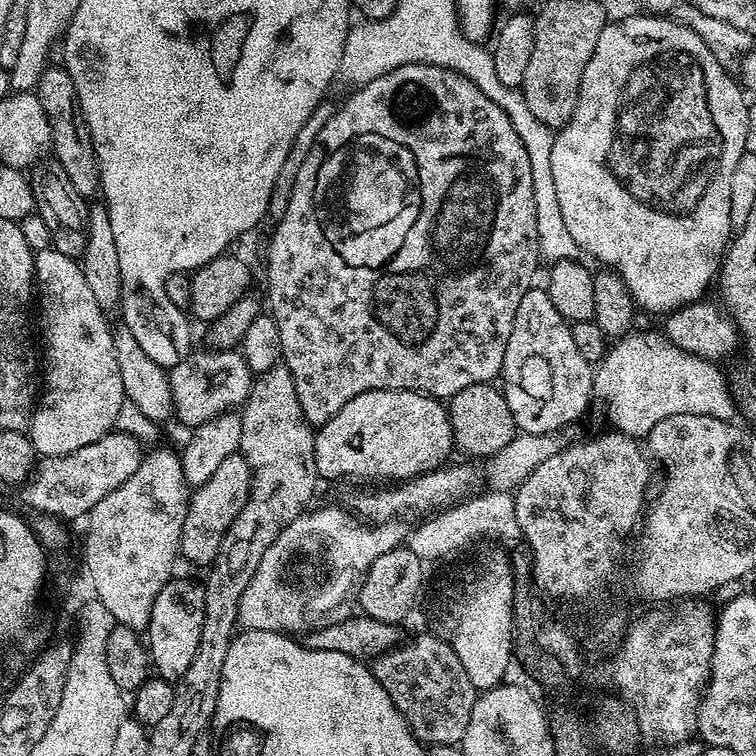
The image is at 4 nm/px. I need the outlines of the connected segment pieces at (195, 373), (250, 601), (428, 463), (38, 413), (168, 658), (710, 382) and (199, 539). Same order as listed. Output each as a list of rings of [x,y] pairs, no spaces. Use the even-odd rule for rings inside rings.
[[[218,348],[215,350],[193,350],[188,353],[178,366],[168,372],[168,381],[172,391],[172,411],[175,419],[181,420],[188,430],[205,424],[223,412],[239,409],[247,400],[254,373],[246,362],[243,352],[231,348]]]
[[[315,508],[305,510],[295,516],[286,526],[286,530],[282,530],[282,534],[274,538],[270,550],[262,554],[262,562],[258,562],[258,570],[254,570],[238,602],[236,619],[241,629],[266,630],[285,634],[303,634],[309,631],[325,618],[331,617],[328,615],[351,592],[353,595],[358,581],[379,555],[399,548],[405,543],[405,537],[410,529],[403,519],[369,524],[354,518],[353,513],[348,510],[343,512],[340,508]]]
[[[383,388],[377,392],[358,394],[338,414],[319,425],[314,446],[316,471],[321,477],[332,480],[335,476],[389,476],[389,481],[403,482],[424,472],[433,472],[449,463],[448,455],[454,452],[452,427],[448,409],[437,397],[422,392],[406,392],[399,388]]]
[[[51,246],[37,251],[34,256],[36,262],[35,283],[38,285],[38,308],[40,304],[40,316],[38,312],[38,328],[44,331],[44,352],[42,348],[42,376],[44,372],[44,384],[42,380],[42,395],[39,397],[38,403],[35,405],[32,419],[30,421],[30,435],[32,437],[32,445],[36,447],[37,457],[46,456],[65,456],[74,450],[82,450],[82,446],[90,446],[90,442],[98,442],[98,438],[102,438],[108,432],[113,431],[117,427],[116,419],[120,416],[120,411],[126,408],[126,397],[124,387],[122,386],[122,373],[118,371],[118,358],[114,354],[114,338],[110,327],[110,320],[106,313],[98,306],[98,302],[94,302],[94,294],[90,290],[90,286],[86,283],[83,267],[73,257],[62,254],[57,248]]]
[[[173,578],[154,598],[154,606],[150,610],[150,622],[146,629],[146,643],[151,667],[155,675],[161,680],[171,680],[173,682],[180,679],[182,674],[186,674],[190,661],[198,651],[198,638],[202,638],[202,618],[204,617],[204,586],[203,583],[195,584],[192,580],[179,580]]]
[[[633,331],[627,336],[619,337],[609,347],[608,353],[604,355],[604,359],[599,364],[595,365],[594,375],[592,378],[592,390],[597,401],[601,400],[604,403],[604,408],[608,411],[608,420],[613,429],[617,432],[625,432],[626,435],[633,438],[647,437],[650,430],[654,430],[654,426],[658,426],[658,422],[662,422],[662,418],[670,418],[674,414],[702,414],[703,416],[709,416],[710,418],[718,418],[719,420],[735,421],[738,416],[738,405],[736,403],[736,397],[732,394],[729,381],[724,381],[724,376],[719,372],[717,365],[713,361],[705,360],[700,356],[696,356],[694,353],[687,352],[686,349],[679,348],[678,345],[672,343],[671,340],[665,338],[663,335],[655,336],[652,332],[636,332]]]
[[[239,452],[230,454],[230,458],[218,465],[218,470],[206,482],[202,482],[189,495],[186,522],[182,522],[180,535],[180,556],[192,564],[211,565],[212,559],[218,554],[218,546],[222,546],[222,538],[226,538],[226,530],[230,530],[230,522],[238,518],[242,506],[246,506],[252,471],[246,458]]]

